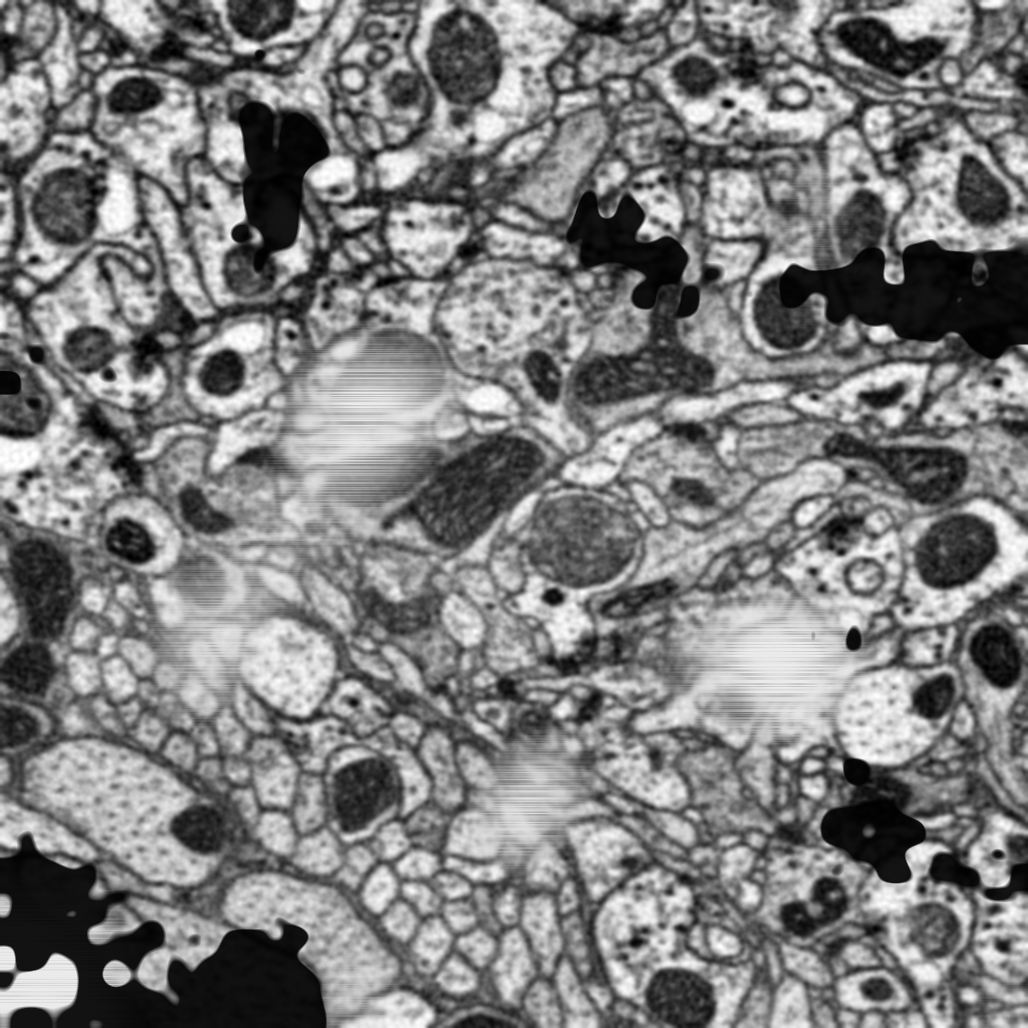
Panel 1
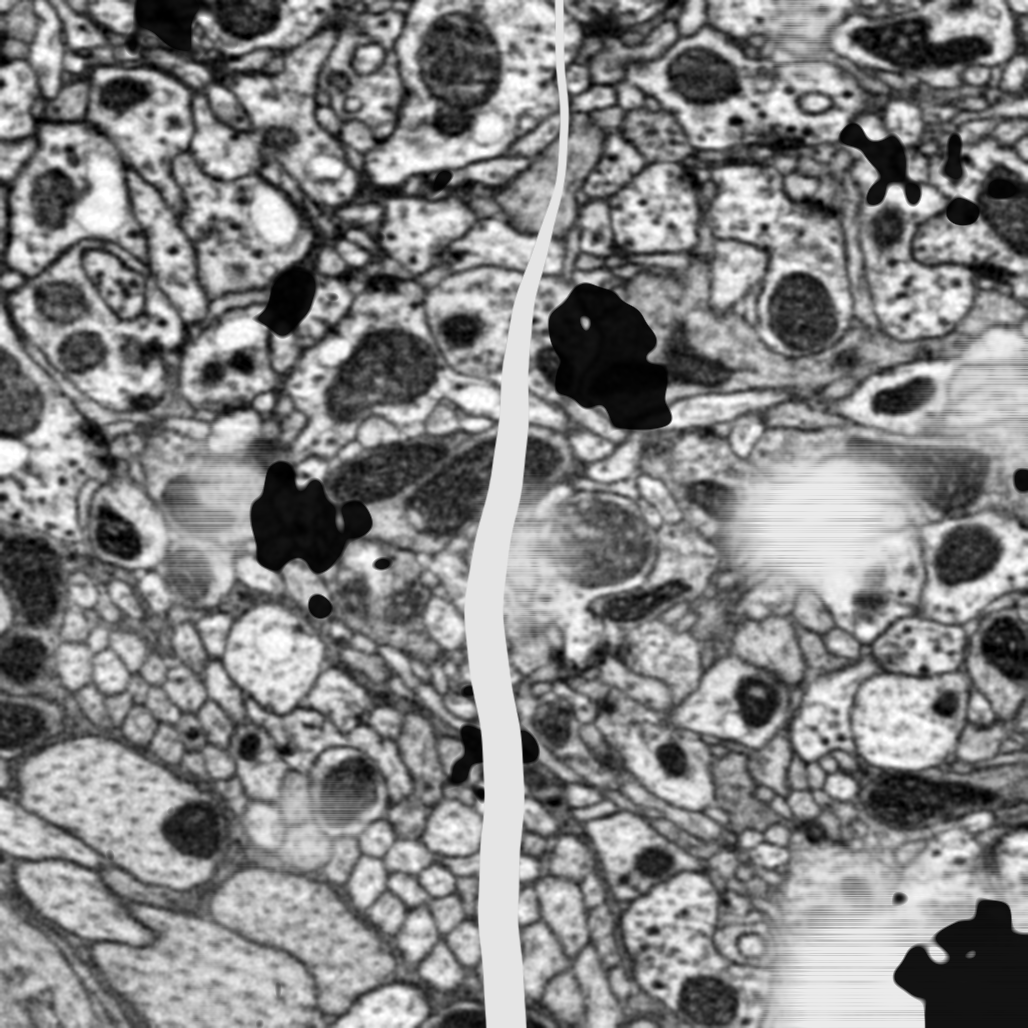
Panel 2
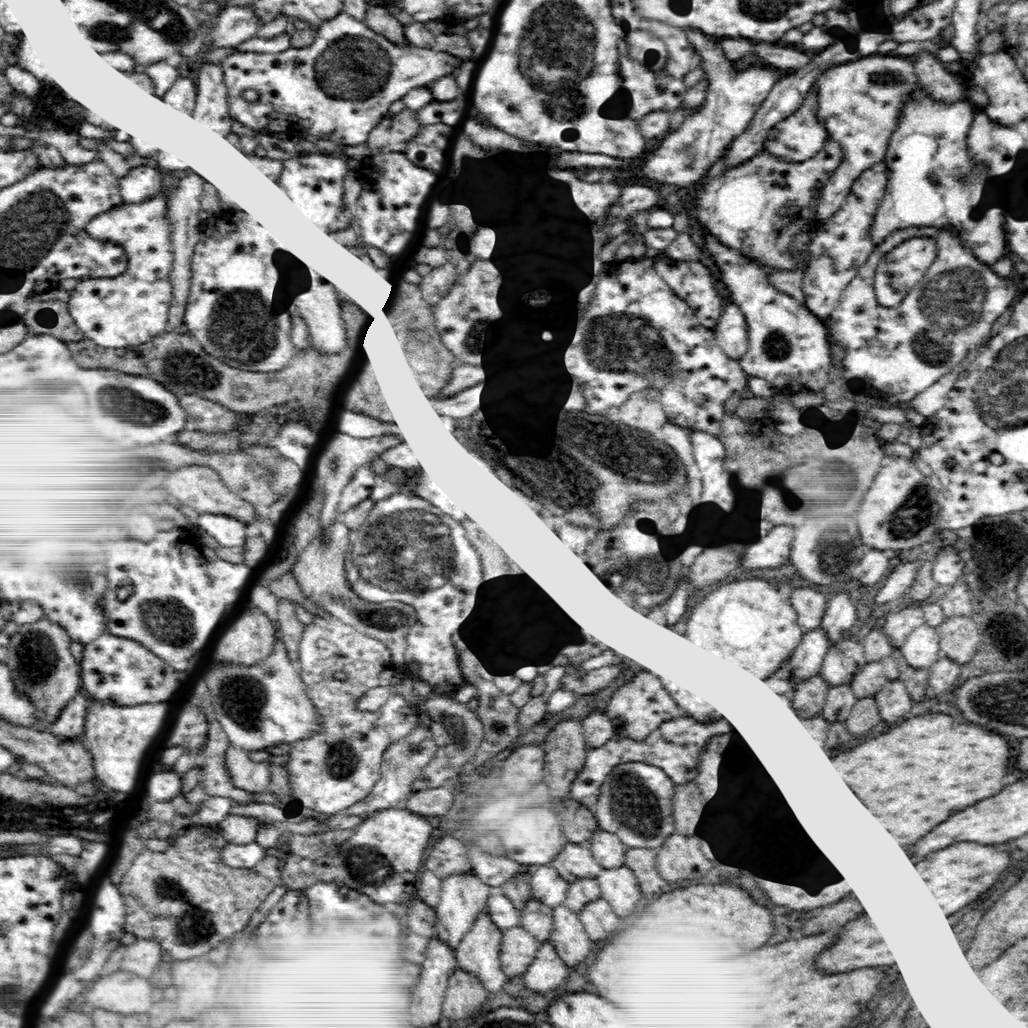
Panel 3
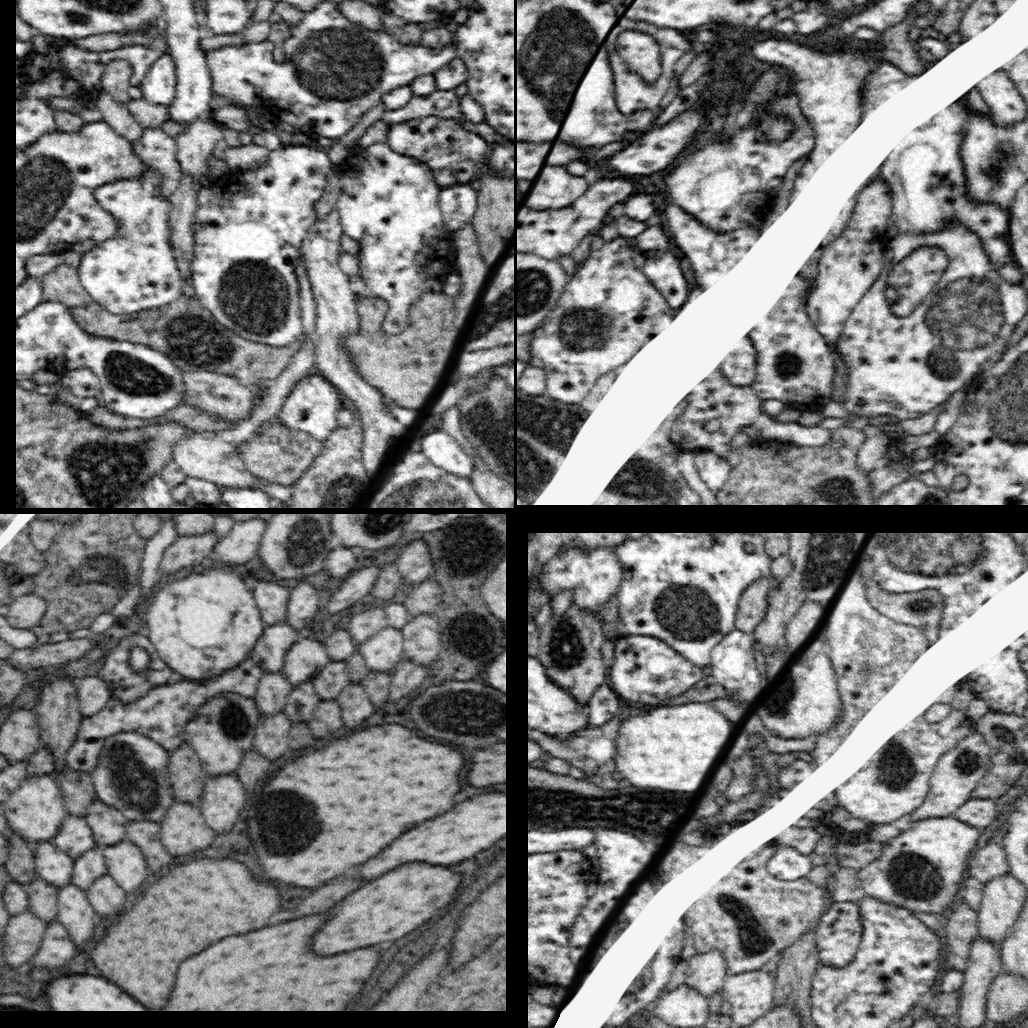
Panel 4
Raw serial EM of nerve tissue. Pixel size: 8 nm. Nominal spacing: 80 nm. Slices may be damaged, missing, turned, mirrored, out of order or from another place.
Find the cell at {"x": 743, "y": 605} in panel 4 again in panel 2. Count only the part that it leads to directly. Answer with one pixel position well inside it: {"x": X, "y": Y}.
{"x": 809, "y": 611}

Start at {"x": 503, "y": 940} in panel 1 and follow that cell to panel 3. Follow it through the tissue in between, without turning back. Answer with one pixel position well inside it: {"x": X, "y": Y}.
{"x": 479, "y": 951}

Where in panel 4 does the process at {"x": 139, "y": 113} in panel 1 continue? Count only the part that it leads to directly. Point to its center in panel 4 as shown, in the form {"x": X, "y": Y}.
{"x": 828, "y": 85}

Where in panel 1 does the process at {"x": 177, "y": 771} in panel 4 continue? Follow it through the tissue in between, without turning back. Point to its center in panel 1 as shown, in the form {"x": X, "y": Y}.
{"x": 309, "y": 813}

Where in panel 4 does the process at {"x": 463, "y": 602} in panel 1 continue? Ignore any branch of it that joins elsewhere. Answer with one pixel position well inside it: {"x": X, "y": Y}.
{"x": 25, "y": 612}

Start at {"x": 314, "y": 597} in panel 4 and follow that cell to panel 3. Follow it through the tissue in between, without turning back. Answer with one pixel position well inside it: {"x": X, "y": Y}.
{"x": 840, "y": 615}

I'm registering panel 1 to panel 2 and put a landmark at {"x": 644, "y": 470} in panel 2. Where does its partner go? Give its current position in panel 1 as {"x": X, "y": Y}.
{"x": 629, "y": 469}

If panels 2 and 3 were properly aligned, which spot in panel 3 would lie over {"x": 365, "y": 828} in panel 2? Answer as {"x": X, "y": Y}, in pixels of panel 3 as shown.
{"x": 623, "y": 842}

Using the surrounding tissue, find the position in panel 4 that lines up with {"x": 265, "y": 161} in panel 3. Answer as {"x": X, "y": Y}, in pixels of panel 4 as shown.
{"x": 248, "y": 153}

